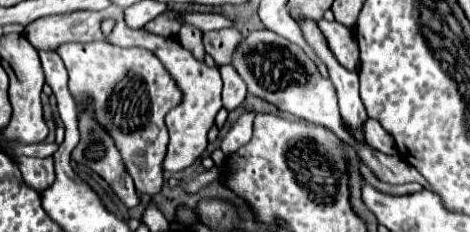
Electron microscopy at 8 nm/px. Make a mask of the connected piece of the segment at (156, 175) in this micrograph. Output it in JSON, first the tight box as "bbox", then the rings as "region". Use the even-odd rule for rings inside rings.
{"bbox":[57,43,181,195],"region":[[[63,43],[57,47],[67,71],[69,91],[77,103],[87,95],[93,99],[95,119],[115,139],[123,155],[127,171],[135,181],[135,189],[155,195],[163,187],[163,159],[167,151],[165,115],[181,103],[181,89],[163,67],[163,63],[147,49],[121,49],[109,43]],[[153,137],[153,141],[147,141]]]}

